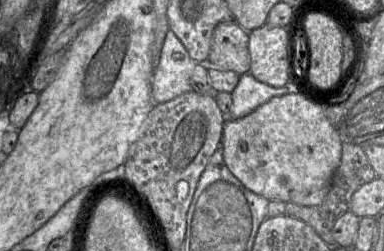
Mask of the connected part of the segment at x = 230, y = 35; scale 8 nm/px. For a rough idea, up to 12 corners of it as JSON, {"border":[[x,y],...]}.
{"border":[[235,20],[213,32],[207,69],[250,72],[249,32]]}

